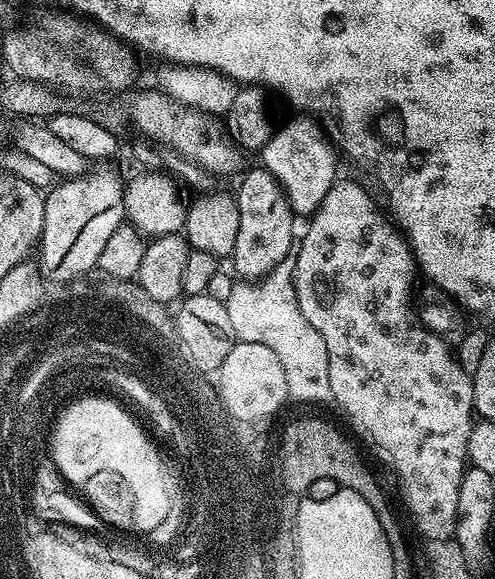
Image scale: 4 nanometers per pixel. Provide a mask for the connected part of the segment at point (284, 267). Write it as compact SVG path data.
M284 260L269 272L264 280L256 282L237 282L231 290L231 298L224 300L227 315L231 317L231 330L241 342L259 342L277 348L282 352L282 360L288 368L291 380L311 380L311 376L327 376L329 359L327 342L303 318L293 285L293 260Z

